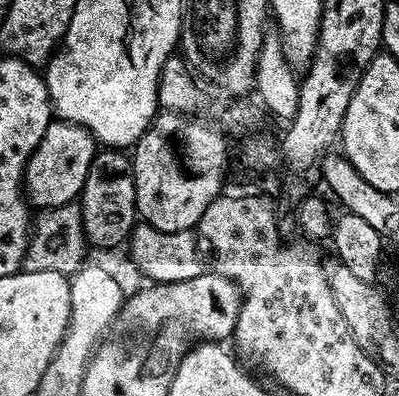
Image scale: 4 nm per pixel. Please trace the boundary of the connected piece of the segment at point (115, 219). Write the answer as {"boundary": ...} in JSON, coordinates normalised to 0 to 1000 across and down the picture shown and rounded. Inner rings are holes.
{"boundary":[[[298,376],[241,379],[228,409],[228,432],[213,447],[208,487],[193,505],[213,598],[231,626],[316,616],[338,576],[338,437],[331,404],[321,394],[316,402],[308,391],[316,389]]]}

